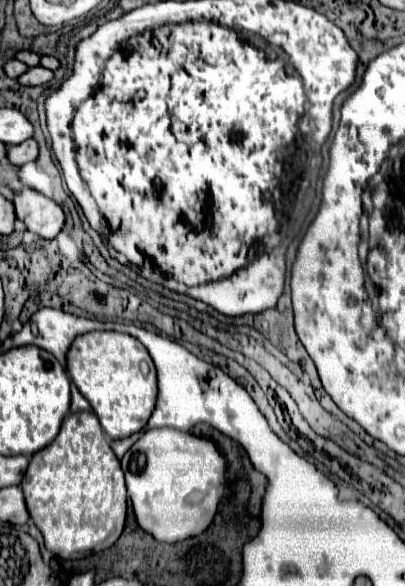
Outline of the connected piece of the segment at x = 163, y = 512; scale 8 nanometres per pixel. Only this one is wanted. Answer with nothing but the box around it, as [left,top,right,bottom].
[122,429,226,543]

